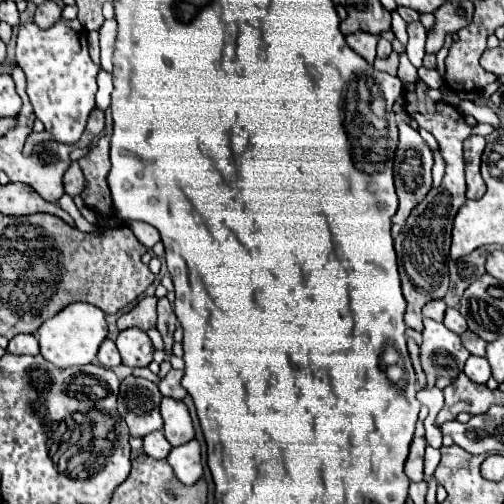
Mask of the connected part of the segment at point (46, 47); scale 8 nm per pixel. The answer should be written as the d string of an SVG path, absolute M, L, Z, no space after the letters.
M67 19L57 21L51 29L39 29L35 23L21 25L17 35L17 63L25 71L27 95L45 131L59 143L77 143L85 131L89 113L95 109L95 77L99 71L87 51L85 27Z

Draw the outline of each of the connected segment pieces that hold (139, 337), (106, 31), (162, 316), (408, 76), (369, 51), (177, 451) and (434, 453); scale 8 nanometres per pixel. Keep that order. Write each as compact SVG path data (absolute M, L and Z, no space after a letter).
M131 327L119 333L117 349L121 353L123 365L127 367L147 367L153 361L153 343L145 331Z
M109 19L104 21L99 29L99 43L101 43L101 61L105 63L103 69L111 71L113 69L113 51L115 51L115 35L117 35L117 21Z
M161 297L159 303L157 303L157 329L163 337L163 343L165 343L165 351L171 353L171 347L173 347L173 331L177 327L177 317L173 313L173 307L169 303L167 297Z
M405 52L399 55L397 76L402 82L408 83L414 83L418 79L417 69L411 64Z
M353 33L353 35L347 35L347 43L353 51L357 51L357 55L361 55L367 63L373 63L375 61L375 47L377 47L377 35L371 35L371 33Z
M195 439L179 447L173 447L167 455L167 463L171 465L175 477L185 485L193 485L203 475L201 449Z
M427 445L425 449L425 475L433 475L435 467L439 465L439 449L433 449L431 445Z

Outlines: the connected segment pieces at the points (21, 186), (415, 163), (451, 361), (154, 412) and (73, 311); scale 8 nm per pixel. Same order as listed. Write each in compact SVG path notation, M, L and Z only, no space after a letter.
M7 183L1 185L1 213L3 215L33 215L33 213L51 213L63 221L71 221L69 213L59 205L45 201L35 193L31 185L25 183Z
M405 121L397 123L399 127L399 145L393 159L393 177L395 177L395 189L399 195L399 209L393 217L393 223L405 225L411 209L423 201L427 191L431 189L431 167L433 167L433 151L431 147L421 139L421 135L409 127Z
M423 319L423 343L421 343L421 367L427 375L427 389L435 387L437 377L455 379L469 357L469 351L461 345L459 335L449 331L443 323Z
M125 377L119 391L119 413L133 437L145 437L163 429L159 403L163 395L155 383L139 377Z
M71 303L65 309L61 309L57 315L49 317L49 321L45 321L37 329L41 355L57 367L73 367L73 365L93 363L97 349L105 337L107 337L105 313L89 303Z

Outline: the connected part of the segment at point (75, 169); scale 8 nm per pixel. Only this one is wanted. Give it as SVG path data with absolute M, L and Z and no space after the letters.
M77 161L71 163L71 169L67 169L65 173L65 193L75 197L75 195L81 195L83 189L85 189L85 177L83 177L83 171L79 167Z

